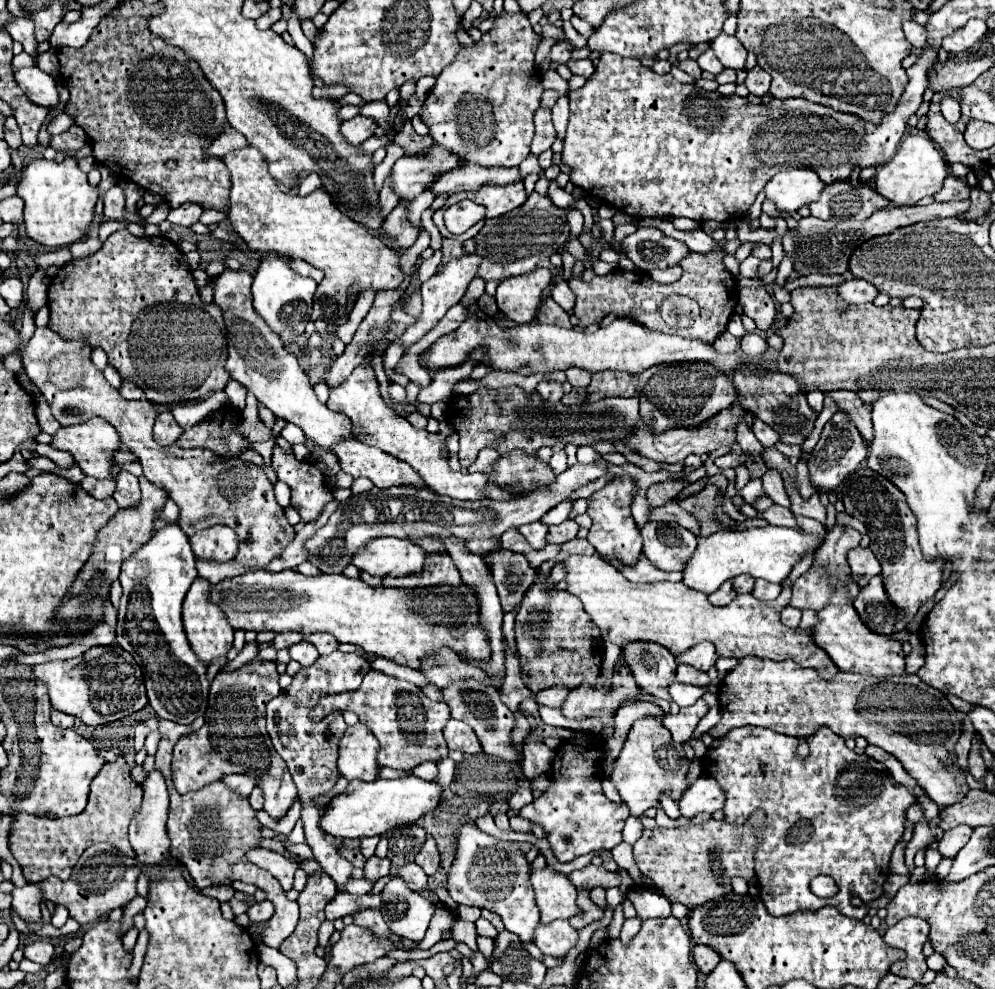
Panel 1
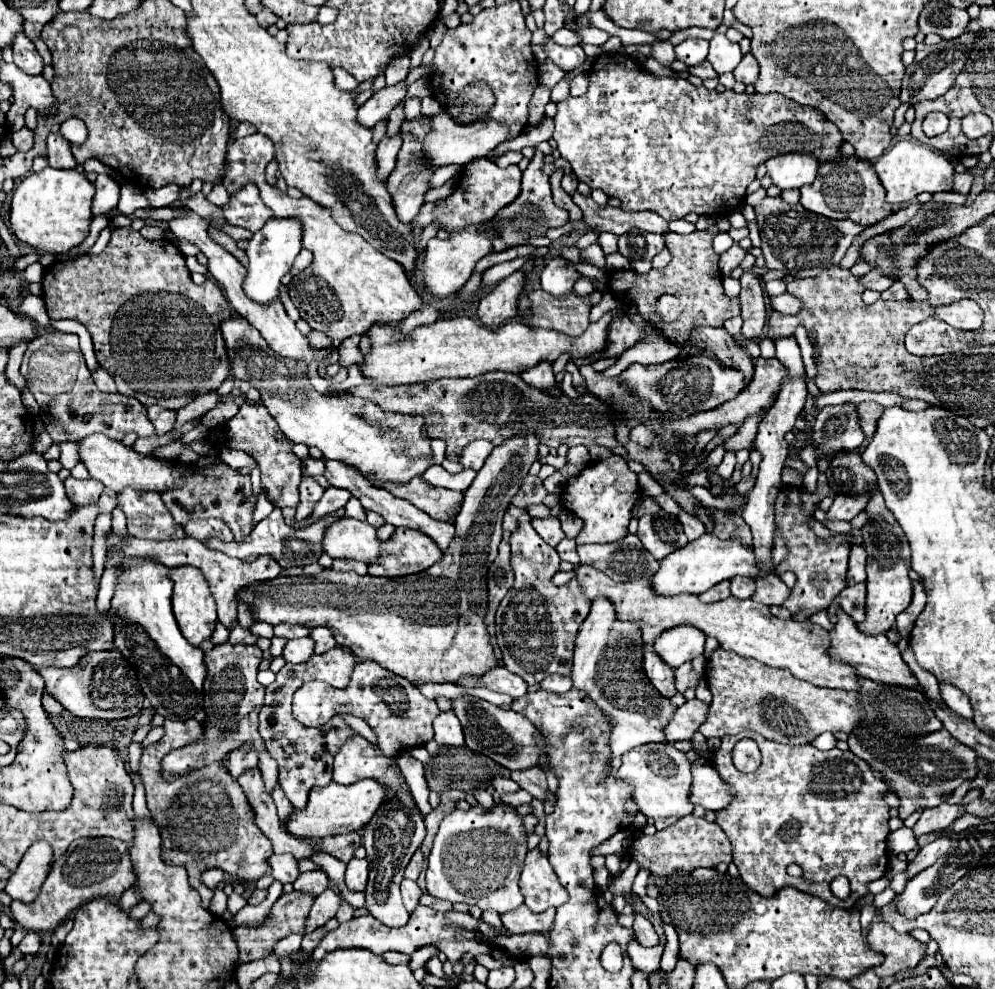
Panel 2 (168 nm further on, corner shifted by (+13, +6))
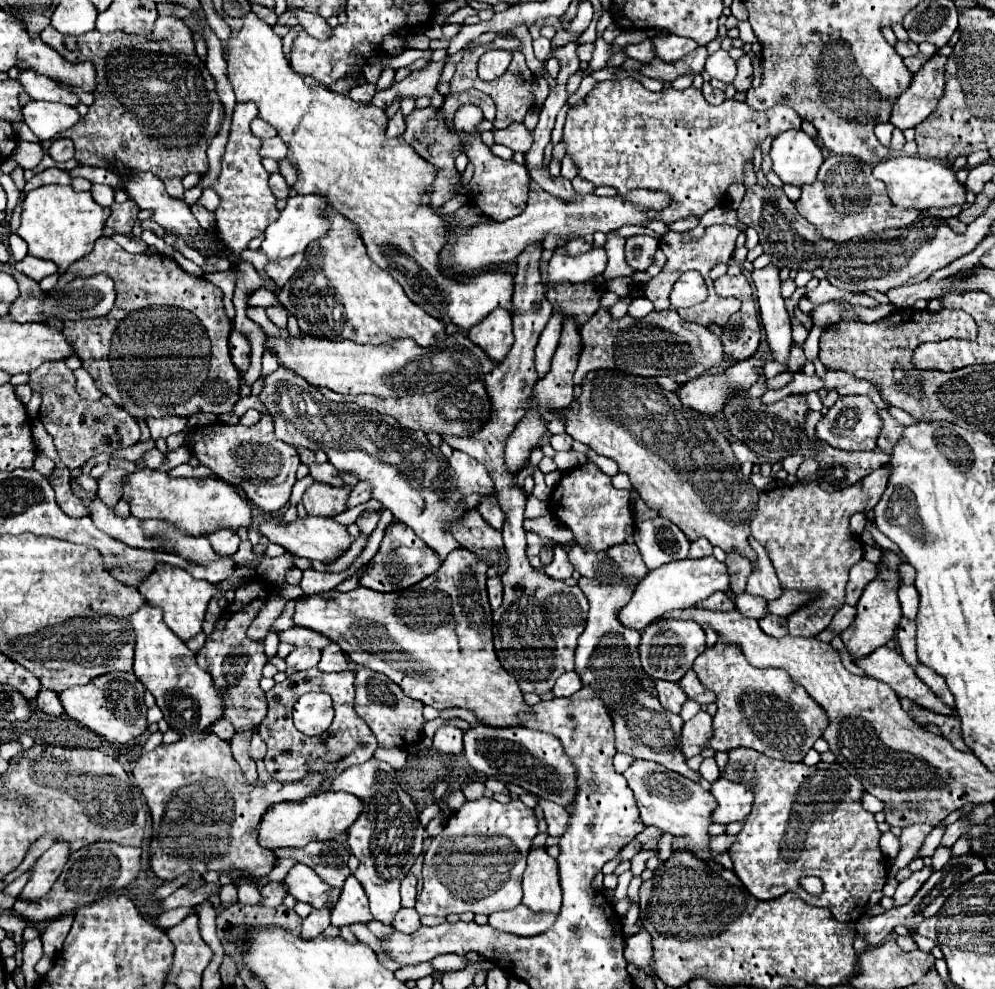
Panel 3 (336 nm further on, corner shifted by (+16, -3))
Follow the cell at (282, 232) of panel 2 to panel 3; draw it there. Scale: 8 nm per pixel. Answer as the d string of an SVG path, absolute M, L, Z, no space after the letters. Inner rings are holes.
M292 195L288 199L284 211L280 213L280 217L266 229L266 239L262 243L262 251L268 255L268 259L276 261L276 259L290 257L296 251L304 251L308 247L308 243L312 243L314 239L322 237L330 227L330 221L326 217L326 207L328 207L328 203L326 203L324 195Z

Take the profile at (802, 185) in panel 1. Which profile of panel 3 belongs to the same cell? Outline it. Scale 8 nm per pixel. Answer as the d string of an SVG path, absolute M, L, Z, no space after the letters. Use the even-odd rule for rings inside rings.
M784 131L784 135L778 135L772 143L770 157L776 175L796 187L814 183L824 161L820 147L804 131Z

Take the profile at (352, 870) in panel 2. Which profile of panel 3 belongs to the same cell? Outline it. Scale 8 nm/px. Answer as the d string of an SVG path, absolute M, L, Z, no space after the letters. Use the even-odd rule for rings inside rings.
M350 875L346 879L344 891L332 909L332 925L344 927L344 925L354 925L354 923L370 923L374 917L368 909L368 897L364 889L360 887L360 881Z

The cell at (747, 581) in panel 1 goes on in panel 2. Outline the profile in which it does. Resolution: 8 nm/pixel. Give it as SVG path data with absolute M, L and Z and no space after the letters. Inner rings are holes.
M733 578L731 580L731 594L737 598L751 598L751 594L755 592L755 582L753 578Z

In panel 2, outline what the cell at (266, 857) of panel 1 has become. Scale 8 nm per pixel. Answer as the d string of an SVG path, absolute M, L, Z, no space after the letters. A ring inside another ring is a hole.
M273 854L269 858L269 866L271 866L271 874L275 880L279 880L281 884L285 882L295 882L295 878L299 876L299 870L297 870L297 860L291 856L291 854Z

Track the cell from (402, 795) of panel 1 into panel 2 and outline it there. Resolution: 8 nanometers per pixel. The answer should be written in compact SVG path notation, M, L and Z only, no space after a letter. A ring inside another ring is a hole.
M373 778L359 780L355 784L337 784L331 782L327 786L317 786L309 794L307 808L303 812L293 812L287 820L287 832L303 838L325 838L335 834L347 834L361 830L375 814L375 810L391 796L391 790Z

